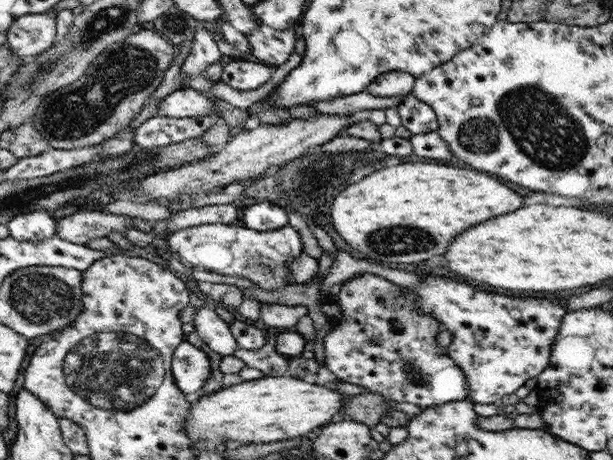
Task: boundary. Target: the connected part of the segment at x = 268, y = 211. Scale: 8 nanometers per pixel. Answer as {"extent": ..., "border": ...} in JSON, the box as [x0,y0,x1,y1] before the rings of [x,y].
{"extent":[239,202,288,231],"border":[[[269,202],[247,206],[239,214],[239,222],[253,231],[275,231],[288,224],[286,211]]]}

